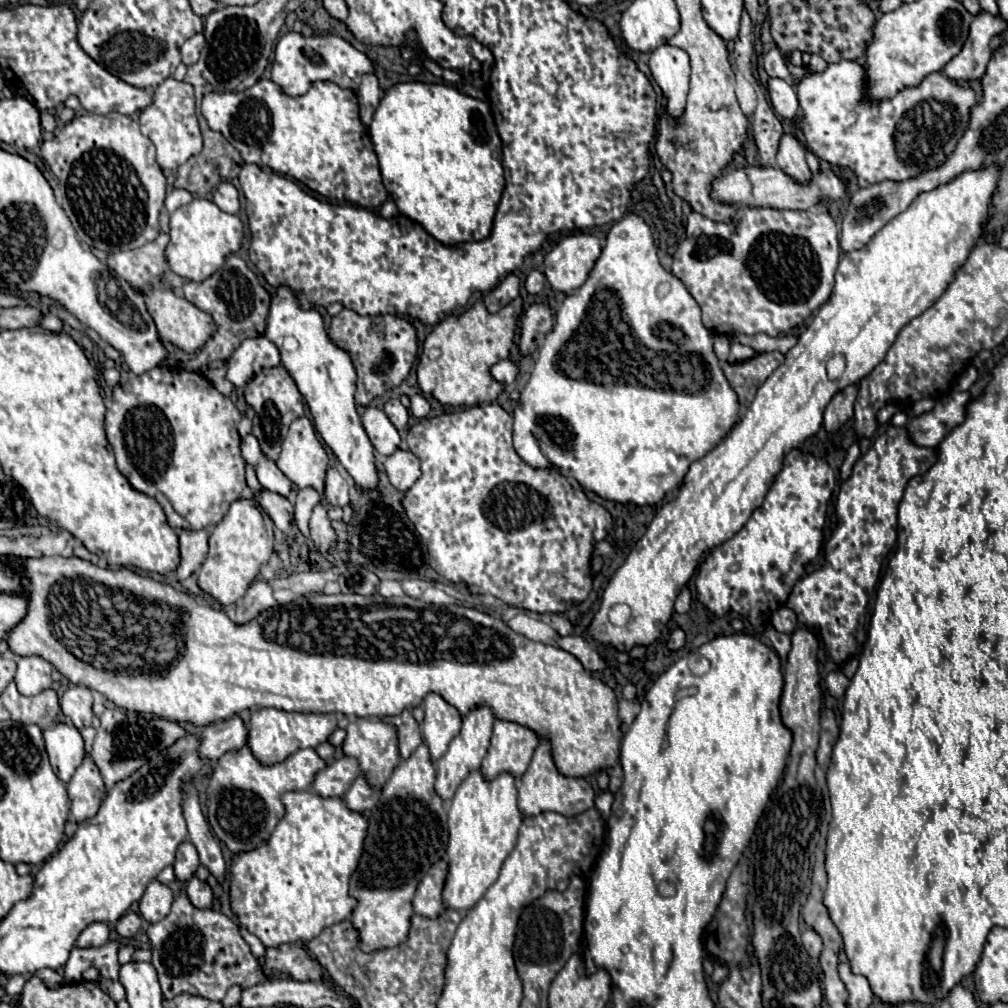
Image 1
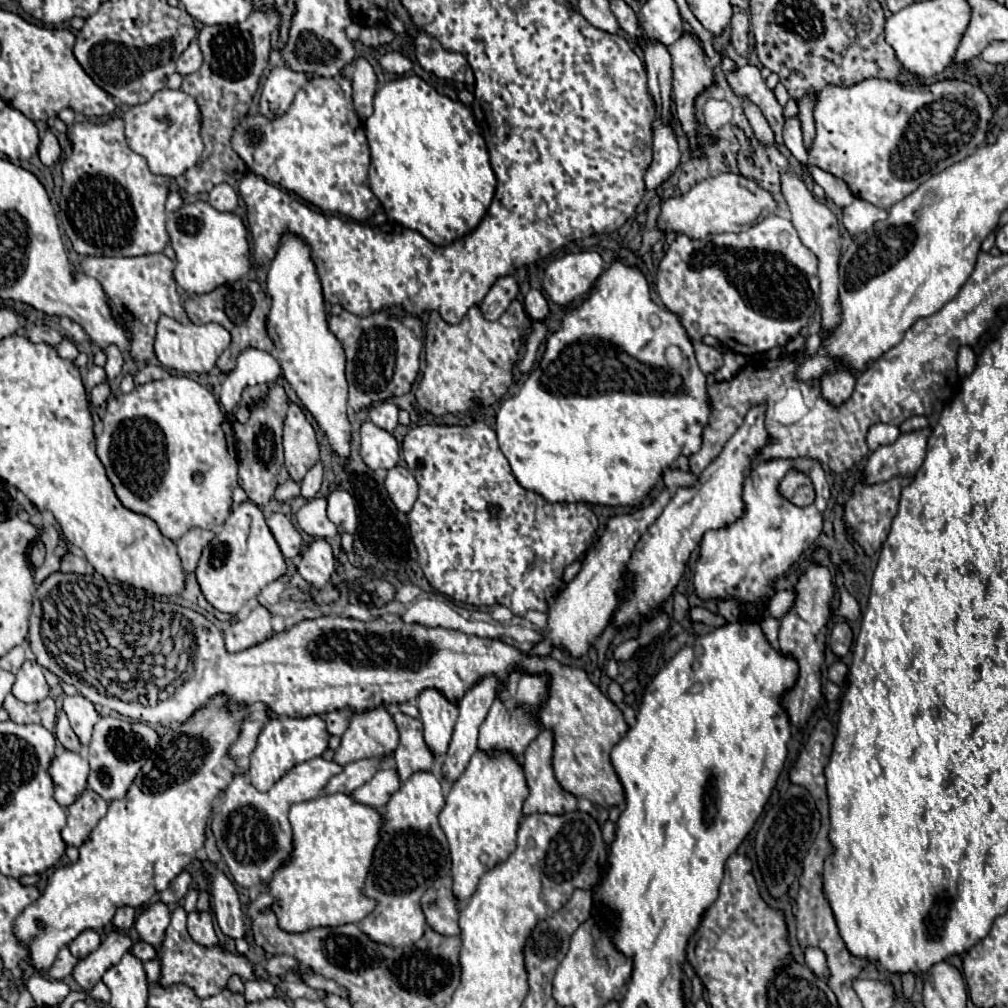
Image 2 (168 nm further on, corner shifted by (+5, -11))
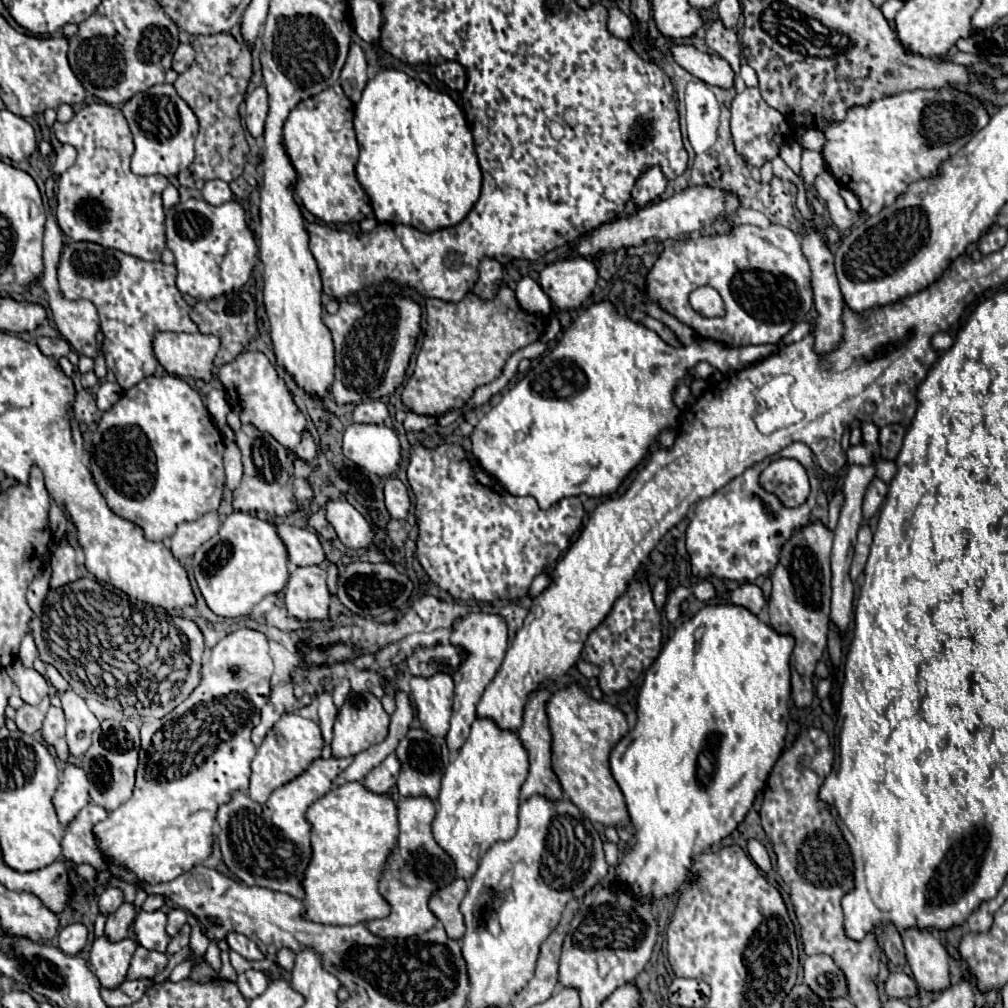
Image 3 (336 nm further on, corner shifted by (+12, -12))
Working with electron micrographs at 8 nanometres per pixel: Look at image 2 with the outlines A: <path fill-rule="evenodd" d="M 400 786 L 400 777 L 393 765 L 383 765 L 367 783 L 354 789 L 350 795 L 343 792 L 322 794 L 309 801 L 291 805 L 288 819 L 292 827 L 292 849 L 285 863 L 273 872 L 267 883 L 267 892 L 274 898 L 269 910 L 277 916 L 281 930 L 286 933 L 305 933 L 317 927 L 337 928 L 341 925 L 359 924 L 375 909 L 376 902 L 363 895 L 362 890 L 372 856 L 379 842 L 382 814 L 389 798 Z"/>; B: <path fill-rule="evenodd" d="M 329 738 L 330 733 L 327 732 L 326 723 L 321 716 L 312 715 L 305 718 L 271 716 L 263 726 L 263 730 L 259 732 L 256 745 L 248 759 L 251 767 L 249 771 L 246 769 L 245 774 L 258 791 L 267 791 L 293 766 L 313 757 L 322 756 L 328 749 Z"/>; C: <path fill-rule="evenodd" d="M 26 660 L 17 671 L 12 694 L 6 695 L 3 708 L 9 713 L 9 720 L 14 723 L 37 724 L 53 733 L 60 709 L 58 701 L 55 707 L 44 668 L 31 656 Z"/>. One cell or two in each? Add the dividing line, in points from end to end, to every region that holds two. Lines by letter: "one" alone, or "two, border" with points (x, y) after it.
A: two, border (350, 795), (357, 802), (372, 806), (380, 811)
B: one
C: two, border (11, 694), (28, 703), (38, 702), (47, 695), (51, 695)

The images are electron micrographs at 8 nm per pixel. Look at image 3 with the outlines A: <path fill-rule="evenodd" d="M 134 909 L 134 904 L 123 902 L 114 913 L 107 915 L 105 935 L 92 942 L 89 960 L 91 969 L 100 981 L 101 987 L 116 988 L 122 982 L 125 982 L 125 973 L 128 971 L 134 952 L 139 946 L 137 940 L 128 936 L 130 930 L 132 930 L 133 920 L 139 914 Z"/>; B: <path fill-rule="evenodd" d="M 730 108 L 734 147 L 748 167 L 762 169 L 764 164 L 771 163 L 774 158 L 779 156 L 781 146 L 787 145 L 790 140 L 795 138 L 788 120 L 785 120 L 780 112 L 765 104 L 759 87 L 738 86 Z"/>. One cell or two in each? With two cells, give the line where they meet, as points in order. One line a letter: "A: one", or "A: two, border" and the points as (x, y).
A: two, border (104, 935), (114, 941), (128, 937)
B: one

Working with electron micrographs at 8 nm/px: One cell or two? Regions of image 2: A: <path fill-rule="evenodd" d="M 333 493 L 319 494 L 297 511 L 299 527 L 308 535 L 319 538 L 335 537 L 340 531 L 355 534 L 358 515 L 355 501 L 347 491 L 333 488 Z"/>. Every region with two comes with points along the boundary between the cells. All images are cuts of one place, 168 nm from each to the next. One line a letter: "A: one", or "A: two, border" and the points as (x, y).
A: two, border (325, 495), (327, 517), (339, 531)

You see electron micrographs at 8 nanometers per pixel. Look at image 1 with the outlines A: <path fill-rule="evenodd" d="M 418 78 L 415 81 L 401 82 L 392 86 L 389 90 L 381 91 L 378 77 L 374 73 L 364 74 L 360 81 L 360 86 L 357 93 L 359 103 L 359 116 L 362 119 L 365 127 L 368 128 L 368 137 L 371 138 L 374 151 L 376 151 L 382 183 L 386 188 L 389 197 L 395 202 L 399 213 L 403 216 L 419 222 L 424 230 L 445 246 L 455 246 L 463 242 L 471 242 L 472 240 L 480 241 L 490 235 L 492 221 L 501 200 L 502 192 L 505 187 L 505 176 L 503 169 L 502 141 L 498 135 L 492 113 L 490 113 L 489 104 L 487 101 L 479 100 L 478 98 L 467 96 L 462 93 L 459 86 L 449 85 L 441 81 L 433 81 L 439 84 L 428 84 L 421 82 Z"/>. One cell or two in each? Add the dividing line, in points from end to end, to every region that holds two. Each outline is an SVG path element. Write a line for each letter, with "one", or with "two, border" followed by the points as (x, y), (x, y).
A: two, border (382, 92), (371, 116), (369, 127)

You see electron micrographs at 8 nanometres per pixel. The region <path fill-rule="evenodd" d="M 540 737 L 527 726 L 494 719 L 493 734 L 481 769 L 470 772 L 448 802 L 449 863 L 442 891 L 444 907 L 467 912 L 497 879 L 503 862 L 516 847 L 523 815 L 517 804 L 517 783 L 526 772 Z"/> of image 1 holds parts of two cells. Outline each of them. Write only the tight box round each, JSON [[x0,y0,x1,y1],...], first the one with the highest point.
[[481,719,540,780],[442,769,523,913]]

